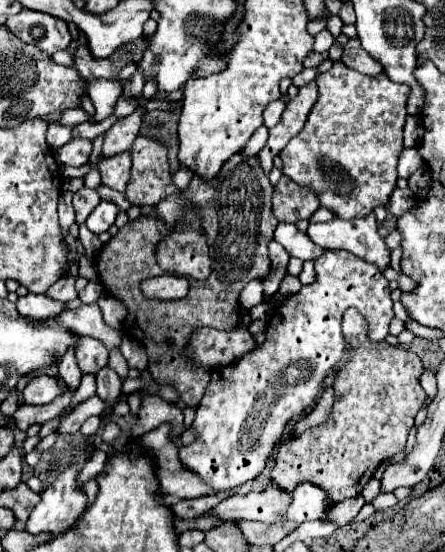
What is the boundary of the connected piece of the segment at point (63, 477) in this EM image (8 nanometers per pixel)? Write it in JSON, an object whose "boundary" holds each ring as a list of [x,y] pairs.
{"boundary":[[[69,467],[41,493],[41,503],[31,511],[25,531],[31,535],[59,535],[69,529],[87,509],[87,497],[77,487],[77,469]]]}

